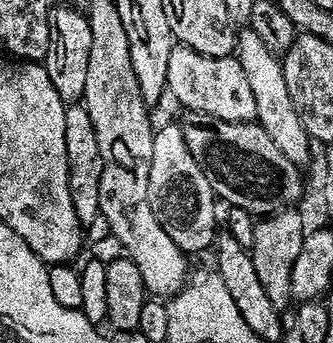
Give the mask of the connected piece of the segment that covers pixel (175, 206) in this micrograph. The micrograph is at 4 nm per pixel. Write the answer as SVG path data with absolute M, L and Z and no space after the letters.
M178 123L167 124L155 133L153 142L153 162L149 170L149 202L161 230L177 242L184 254L203 252L217 240L215 232L215 204L217 197L209 186L207 173L189 152L183 137L183 129Z

